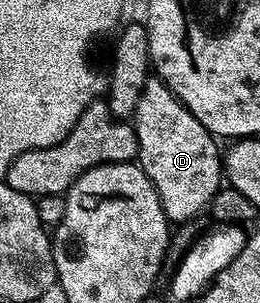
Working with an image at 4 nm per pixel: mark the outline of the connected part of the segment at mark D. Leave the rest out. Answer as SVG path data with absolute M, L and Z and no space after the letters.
M151 75L144 83L132 124L137 132L138 164L156 187L166 217L176 225L197 218L200 215L198 213L209 206L210 201L222 187L224 177L222 153L220 149L219 151L214 149L216 144L214 135L182 105L178 97L157 75Z

